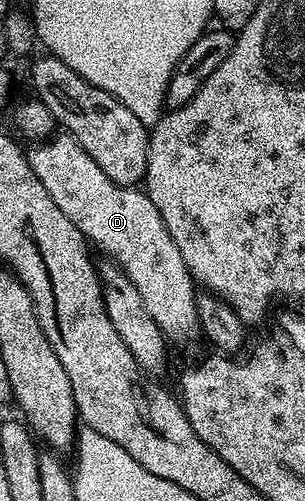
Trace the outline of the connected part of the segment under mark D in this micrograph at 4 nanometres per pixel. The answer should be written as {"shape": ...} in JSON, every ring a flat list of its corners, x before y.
{"shape":[[54,135,47,140,33,146,34,150,26,153,28,163,44,183,44,191,52,195,52,203,72,219,74,226,82,232,83,237,95,250,103,249,107,258,118,262,121,269,132,279,136,291,140,291,140,299,144,299,144,307,148,307,148,315,156,319,156,327,171,342,199,340,200,326,198,324,198,308,196,307,196,282,191,277,184,259,180,259,180,250,176,243,172,243,172,235,168,235,168,227,164,227,164,219,160,219,160,211,148,199,148,195,141,188,129,185,117,185,96,167,96,159,80,147,69,135]]}

